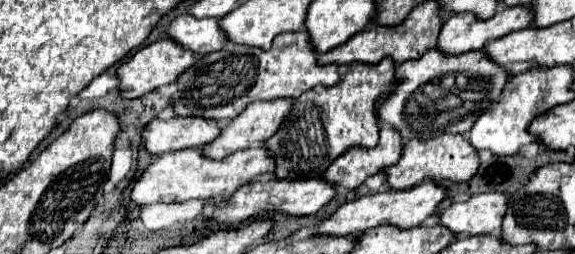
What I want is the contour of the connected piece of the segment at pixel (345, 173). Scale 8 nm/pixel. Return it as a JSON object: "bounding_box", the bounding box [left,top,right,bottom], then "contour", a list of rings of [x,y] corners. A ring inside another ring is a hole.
{"bounding_box":[323,124,403,190],"contour":[[[385,124],[381,126],[381,138],[375,148],[363,146],[349,148],[337,160],[331,162],[323,178],[353,190],[361,186],[369,176],[381,172],[387,166],[397,164],[401,158],[401,150],[403,150],[401,134],[397,134],[395,128]]]}

